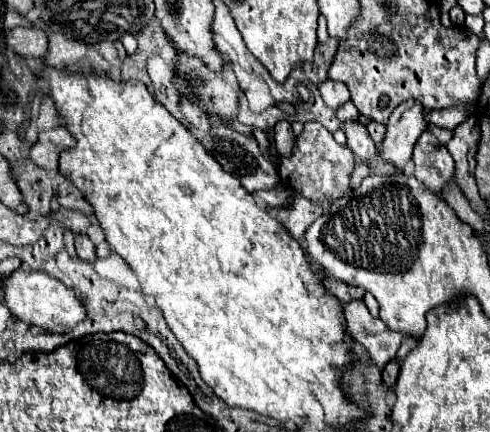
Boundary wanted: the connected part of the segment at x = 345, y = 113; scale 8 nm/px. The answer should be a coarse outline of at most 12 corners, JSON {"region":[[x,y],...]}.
{"region":[[351,102],[343,104],[335,114],[345,124],[359,120],[359,112]]}

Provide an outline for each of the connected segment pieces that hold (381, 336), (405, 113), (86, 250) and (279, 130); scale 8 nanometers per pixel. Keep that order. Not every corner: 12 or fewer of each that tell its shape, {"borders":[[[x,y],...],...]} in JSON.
{"borders":[[[363,300],[343,306],[347,332],[379,370],[401,346],[401,334],[373,318]],[[401,102],[379,156],[403,170],[425,132],[423,108]],[[75,236],[81,260],[95,262],[95,244],[87,236]],[[289,120],[275,124],[275,148],[279,156],[289,156],[297,136]]]}

